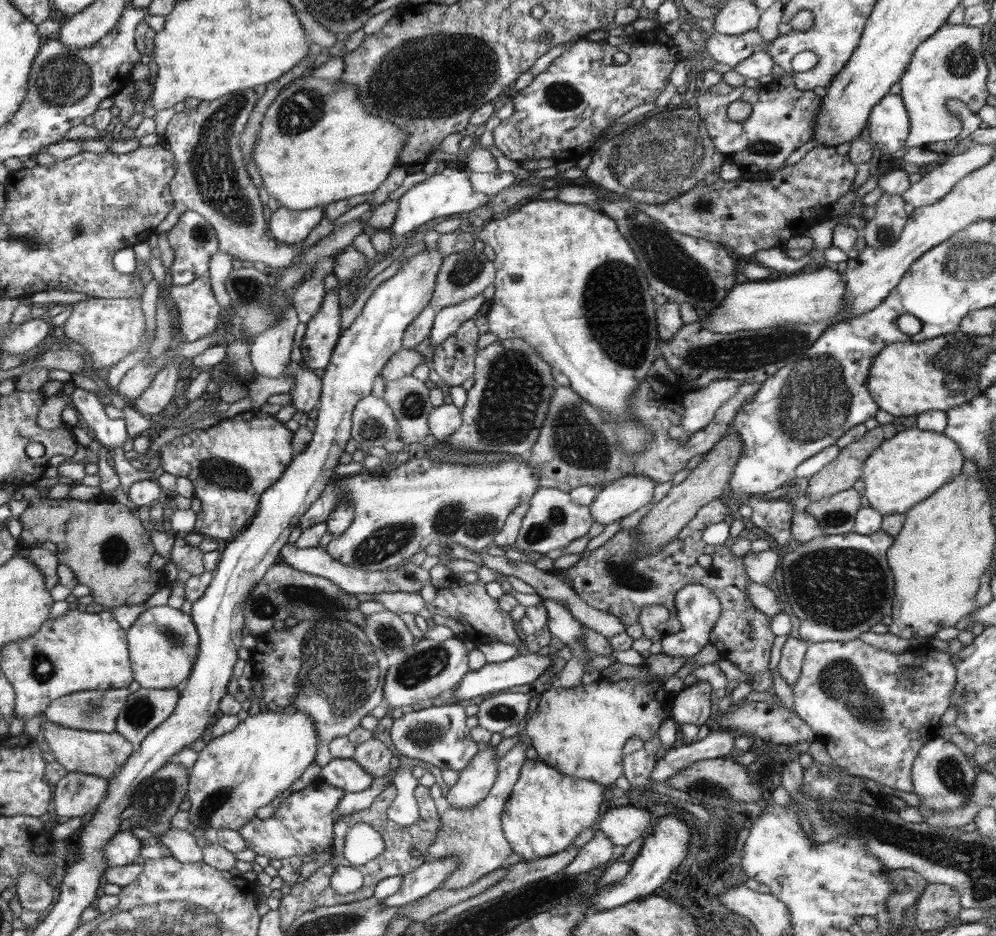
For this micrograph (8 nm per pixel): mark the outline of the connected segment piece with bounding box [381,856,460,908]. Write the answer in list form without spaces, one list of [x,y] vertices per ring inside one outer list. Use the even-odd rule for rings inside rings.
[[[458,856],[426,861],[402,877],[402,885],[392,895],[382,899],[388,907],[402,907],[415,902],[430,892],[440,889],[442,881],[458,867]]]

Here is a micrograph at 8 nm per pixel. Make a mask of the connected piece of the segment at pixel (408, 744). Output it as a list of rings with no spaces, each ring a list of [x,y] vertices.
[[[458,703],[432,705],[394,720],[390,738],[400,754],[414,758],[418,764],[436,766],[440,770],[461,771],[480,749],[480,744],[472,738],[471,729],[466,725],[467,718],[465,708]]]

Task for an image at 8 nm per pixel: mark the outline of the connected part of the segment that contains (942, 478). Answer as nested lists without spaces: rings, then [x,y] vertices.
[[[918,427],[897,433],[882,442],[865,461],[861,477],[865,505],[883,516],[906,514],[920,500],[929,498],[938,488],[962,474],[964,461],[958,444],[944,433],[919,430]]]

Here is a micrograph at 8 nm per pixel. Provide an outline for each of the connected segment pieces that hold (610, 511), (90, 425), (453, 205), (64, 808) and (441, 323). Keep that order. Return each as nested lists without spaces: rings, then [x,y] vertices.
[[[625,475],[623,478],[614,481],[613,484],[604,487],[595,502],[589,506],[594,521],[606,526],[636,513],[639,509],[642,509],[642,506],[650,504],[656,484],[656,481],[652,481],[649,477],[643,475]]]
[[[76,387],[70,398],[70,406],[76,410],[86,435],[110,450],[123,448],[128,440],[124,419],[109,418],[104,404],[91,391]]]
[[[462,163],[451,168],[444,165],[443,170],[438,174],[428,176],[426,180],[412,186],[400,197],[394,224],[390,229],[392,233],[406,239],[414,231],[414,228],[422,226],[424,222],[428,222],[432,218],[441,219],[442,216],[460,213],[467,213],[472,217],[473,210],[488,204],[490,200],[488,194],[474,189],[468,170]]]
[[[79,772],[68,773],[54,785],[54,812],[58,820],[95,812],[108,789],[107,779]]]
[[[480,293],[476,297],[460,302],[460,304],[446,306],[437,310],[429,336],[430,346],[436,347],[436,345],[454,334],[462,323],[479,314],[479,310],[484,302],[485,298]]]

